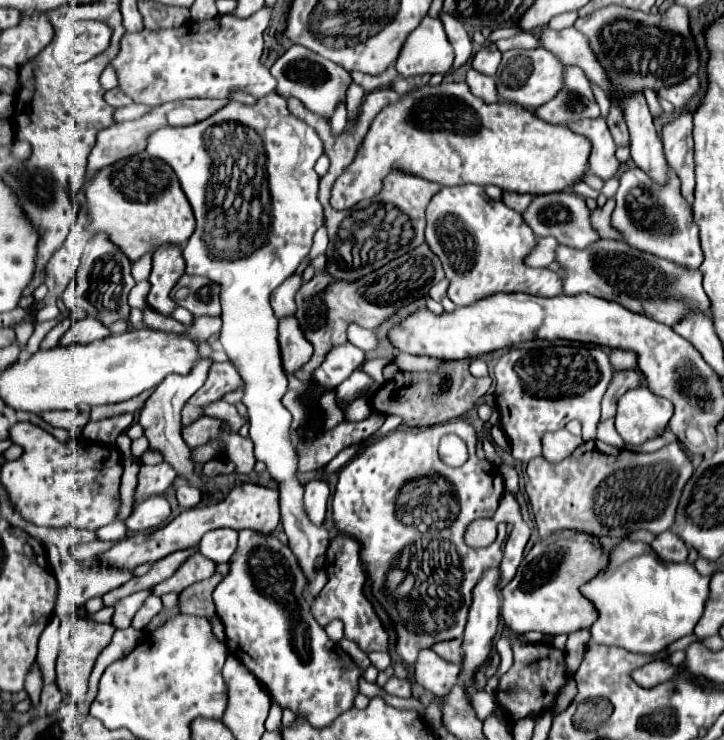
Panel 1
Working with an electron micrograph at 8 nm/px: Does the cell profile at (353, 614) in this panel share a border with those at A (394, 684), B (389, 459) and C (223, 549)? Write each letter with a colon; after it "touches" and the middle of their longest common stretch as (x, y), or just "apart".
A: apart
B: touches (359, 553)
C: apart

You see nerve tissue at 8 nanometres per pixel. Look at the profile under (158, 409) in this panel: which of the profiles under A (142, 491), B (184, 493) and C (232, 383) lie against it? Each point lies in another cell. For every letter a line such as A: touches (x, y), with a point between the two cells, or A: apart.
A: touches (173, 467)
B: touches (192, 484)
C: touches (193, 394)

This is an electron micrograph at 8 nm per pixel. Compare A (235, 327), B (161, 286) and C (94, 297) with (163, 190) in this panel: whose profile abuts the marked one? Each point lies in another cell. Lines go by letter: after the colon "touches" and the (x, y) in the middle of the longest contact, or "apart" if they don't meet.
A: touches (181, 188)
B: touches (167, 245)
C: touches (116, 244)

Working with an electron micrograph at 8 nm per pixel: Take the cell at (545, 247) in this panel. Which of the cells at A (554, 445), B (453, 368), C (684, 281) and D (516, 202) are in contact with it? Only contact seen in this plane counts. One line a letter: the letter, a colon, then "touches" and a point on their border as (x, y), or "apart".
A: apart
B: apart
C: touches (556, 252)
D: apart

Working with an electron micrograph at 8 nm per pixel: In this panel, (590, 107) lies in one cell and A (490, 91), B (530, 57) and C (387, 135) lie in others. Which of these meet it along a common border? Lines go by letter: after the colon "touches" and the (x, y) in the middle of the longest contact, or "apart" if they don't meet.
A: apart
B: touches (558, 92)
C: touches (547, 121)

